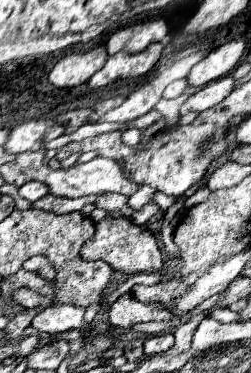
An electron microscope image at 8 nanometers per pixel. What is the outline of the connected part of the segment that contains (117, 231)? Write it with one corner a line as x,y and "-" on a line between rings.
119,218
119,220
103,220
95,224
97,232
91,240
87,240
81,248
81,256
85,260
103,260
107,262
113,270
123,272
123,274
151,274
151,272
161,272
165,268
165,260
161,250
157,248
155,236
149,230
141,230
139,226
131,224
129,218

